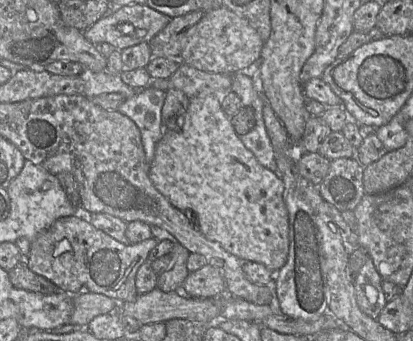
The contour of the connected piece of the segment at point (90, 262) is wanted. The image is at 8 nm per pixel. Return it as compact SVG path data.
M81 212L57 219L48 229L32 241L29 254L24 258L28 268L34 273L51 281L59 291L76 295L83 291L103 294L117 303L130 302L137 298L135 277L138 269L148 259L149 252L159 241L153 237L136 244L123 244L95 228Z

